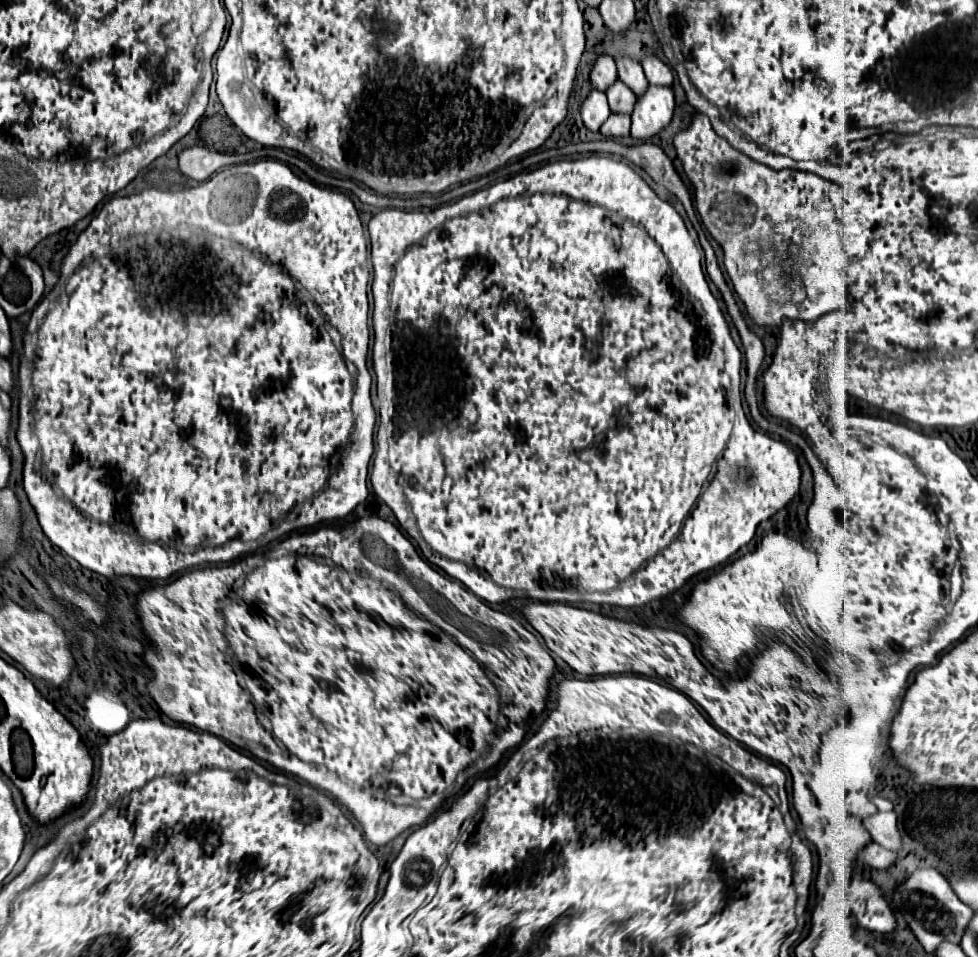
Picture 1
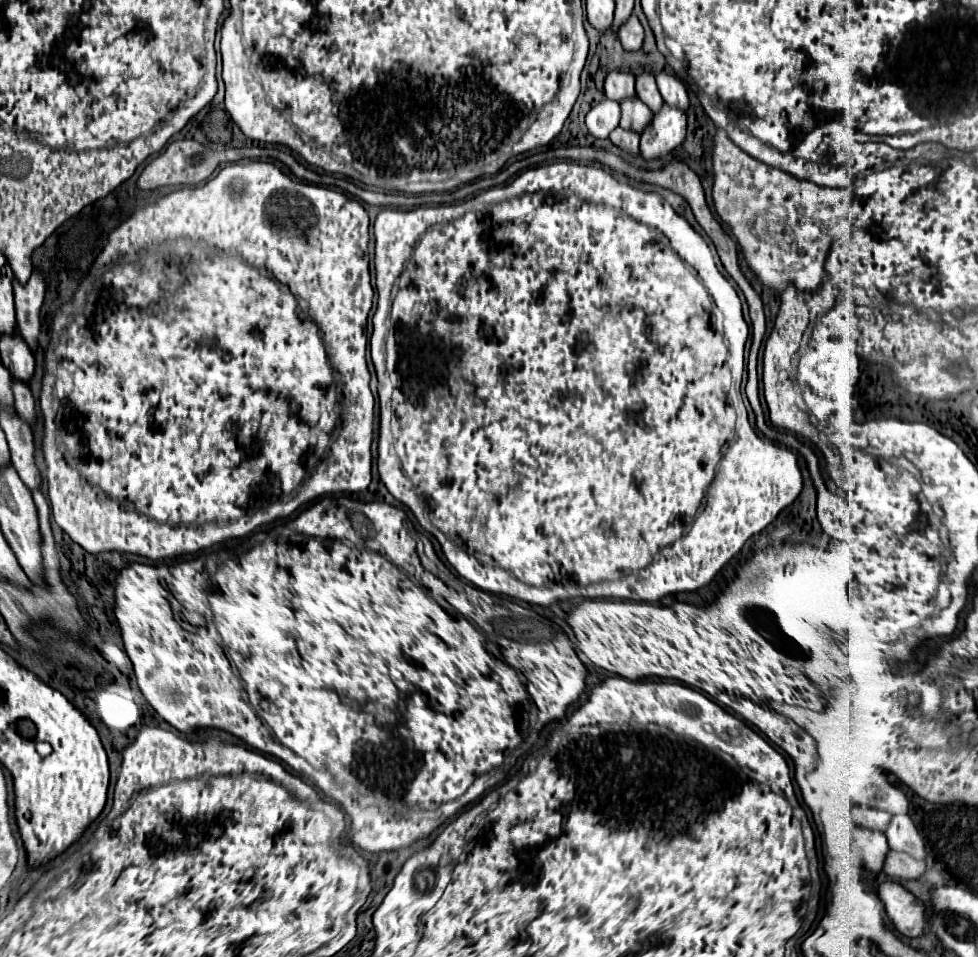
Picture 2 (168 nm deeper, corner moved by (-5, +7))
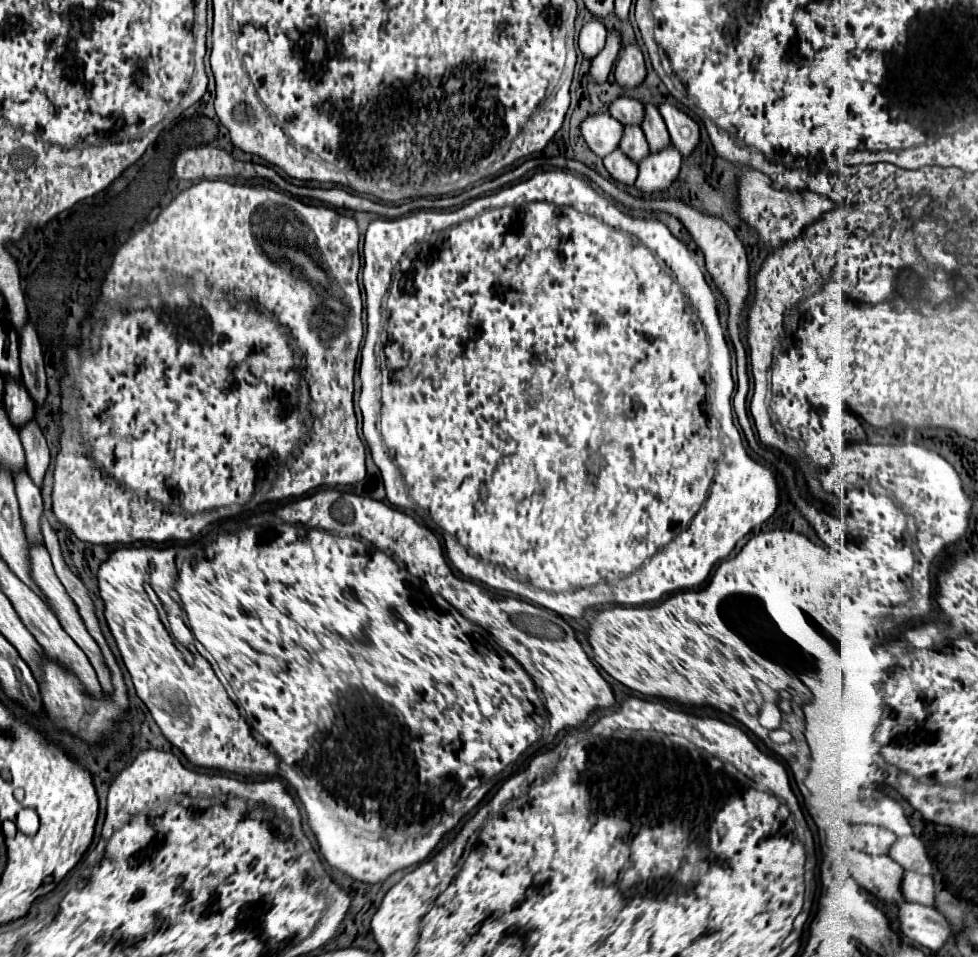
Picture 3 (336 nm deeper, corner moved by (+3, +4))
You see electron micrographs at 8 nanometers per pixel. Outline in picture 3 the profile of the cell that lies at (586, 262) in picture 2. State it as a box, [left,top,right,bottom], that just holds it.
[360,170,780,618]

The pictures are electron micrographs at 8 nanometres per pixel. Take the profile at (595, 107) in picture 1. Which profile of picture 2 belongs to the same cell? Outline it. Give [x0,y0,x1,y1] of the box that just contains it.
[586,101,620,139]

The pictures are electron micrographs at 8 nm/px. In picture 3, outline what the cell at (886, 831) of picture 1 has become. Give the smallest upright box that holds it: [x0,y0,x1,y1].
[888,836,932,874]

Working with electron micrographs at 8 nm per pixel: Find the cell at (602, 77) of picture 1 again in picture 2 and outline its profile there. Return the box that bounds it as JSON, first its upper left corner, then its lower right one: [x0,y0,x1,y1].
[604,71,636,103]

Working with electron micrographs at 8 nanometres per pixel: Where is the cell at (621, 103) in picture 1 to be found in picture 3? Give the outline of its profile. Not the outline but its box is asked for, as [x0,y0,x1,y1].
[620,126,650,162]

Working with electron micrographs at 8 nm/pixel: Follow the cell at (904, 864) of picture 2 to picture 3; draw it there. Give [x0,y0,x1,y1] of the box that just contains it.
[902,870,934,906]

